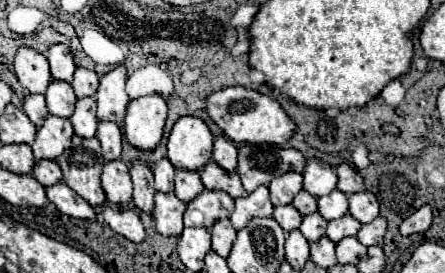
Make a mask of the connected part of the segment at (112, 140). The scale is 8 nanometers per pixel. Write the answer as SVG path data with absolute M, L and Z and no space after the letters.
M101 122L97 126L97 140L101 142L103 160L117 160L121 156L121 128L115 122Z

